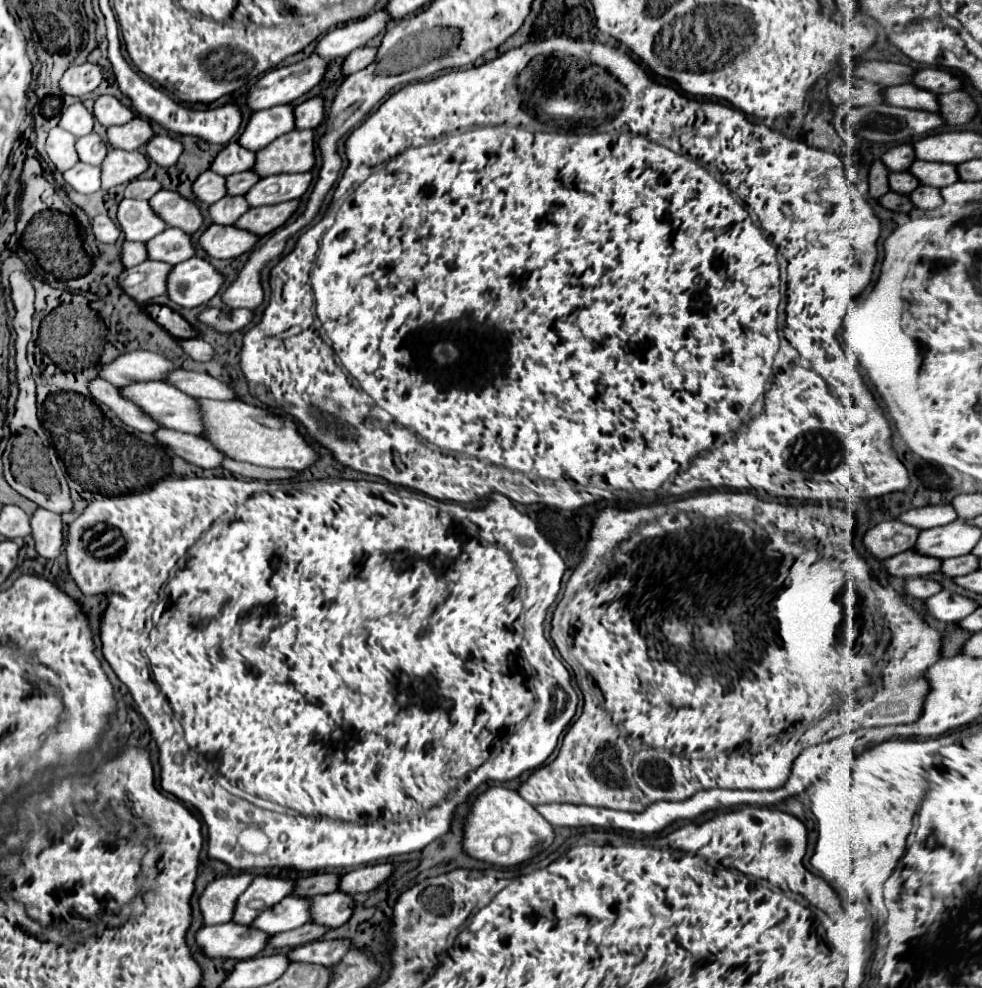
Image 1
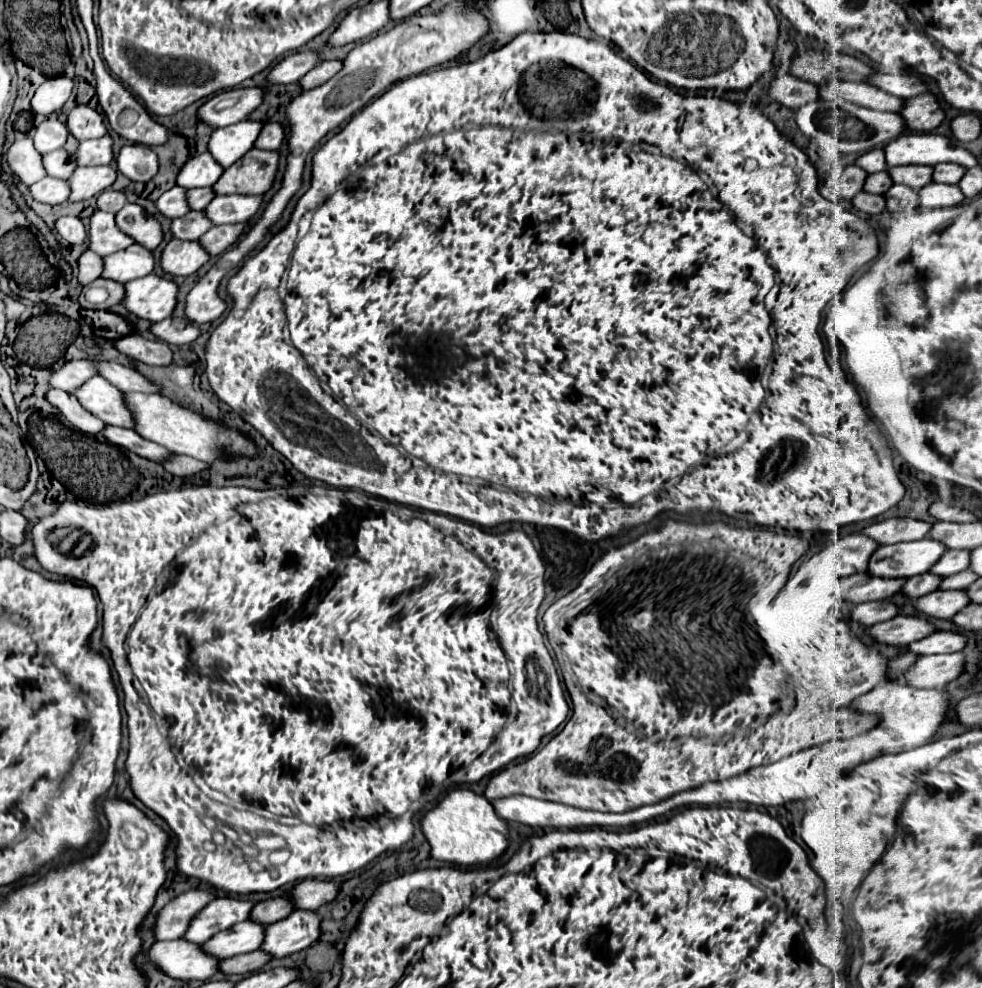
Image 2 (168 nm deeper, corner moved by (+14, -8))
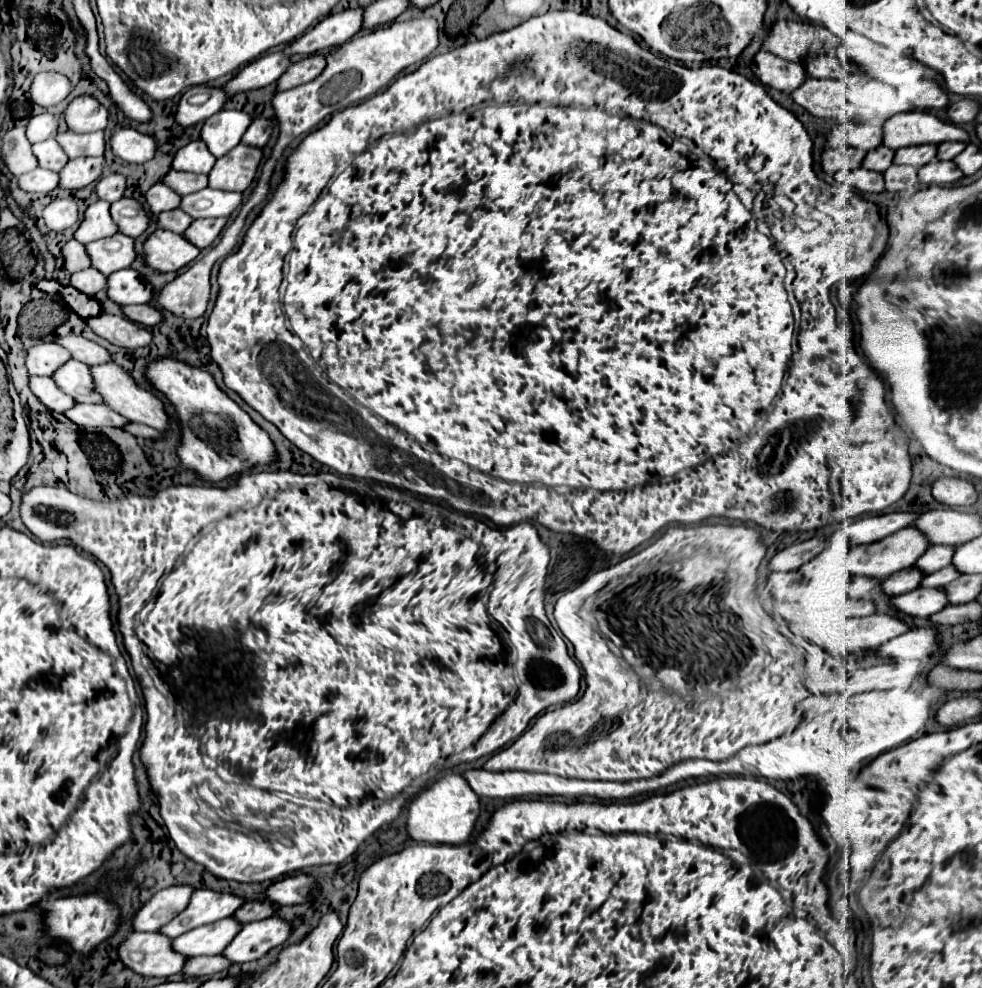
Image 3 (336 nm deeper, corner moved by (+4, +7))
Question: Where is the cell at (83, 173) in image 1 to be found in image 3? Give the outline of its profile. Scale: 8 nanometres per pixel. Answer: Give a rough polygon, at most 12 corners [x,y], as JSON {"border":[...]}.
{"border":[[36,168],[18,176],[24,192],[52,192],[58,174]]}

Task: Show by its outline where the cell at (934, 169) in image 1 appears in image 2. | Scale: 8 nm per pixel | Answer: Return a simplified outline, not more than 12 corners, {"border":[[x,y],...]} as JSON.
{"border":[[932,167],[888,169],[894,183],[922,189],[932,183]]}

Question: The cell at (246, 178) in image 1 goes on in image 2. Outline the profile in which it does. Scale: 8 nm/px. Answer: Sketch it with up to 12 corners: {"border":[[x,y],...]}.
{"border":[[212,187],[188,189],[190,209],[202,211],[214,199]]}

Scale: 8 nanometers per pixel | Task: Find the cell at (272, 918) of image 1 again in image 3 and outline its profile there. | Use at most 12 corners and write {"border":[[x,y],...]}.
{"border":[[224,918],[172,938],[186,958],[220,954],[242,928]]}

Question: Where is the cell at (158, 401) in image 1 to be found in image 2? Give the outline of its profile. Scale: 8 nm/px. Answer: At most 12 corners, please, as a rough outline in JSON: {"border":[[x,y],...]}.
{"border":[[106,379],[74,395],[104,423],[134,429],[124,393]]}

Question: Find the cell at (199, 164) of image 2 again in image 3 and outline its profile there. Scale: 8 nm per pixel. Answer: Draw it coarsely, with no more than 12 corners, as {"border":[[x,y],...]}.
{"border":[[200,140],[174,154],[172,168],[208,174],[216,158]]}

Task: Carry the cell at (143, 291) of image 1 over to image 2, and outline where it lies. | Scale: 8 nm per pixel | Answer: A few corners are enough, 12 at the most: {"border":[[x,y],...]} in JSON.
{"border":[[100,277],[84,285],[84,309],[110,309],[126,295],[122,283]]}

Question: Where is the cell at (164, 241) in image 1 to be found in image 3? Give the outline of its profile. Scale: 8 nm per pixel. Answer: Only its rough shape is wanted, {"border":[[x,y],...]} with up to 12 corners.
{"border":[[124,234],[86,244],[92,268],[108,276],[136,258]]}

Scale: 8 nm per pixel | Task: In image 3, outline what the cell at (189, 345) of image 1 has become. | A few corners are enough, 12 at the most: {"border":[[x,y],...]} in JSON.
{"border":[[124,316],[84,320],[94,334],[122,348],[142,348],[152,336]]}

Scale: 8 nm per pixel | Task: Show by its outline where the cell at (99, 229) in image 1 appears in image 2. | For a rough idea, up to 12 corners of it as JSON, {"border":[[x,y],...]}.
{"border":[[60,217],[54,231],[70,245],[82,245],[88,231],[78,217]]}

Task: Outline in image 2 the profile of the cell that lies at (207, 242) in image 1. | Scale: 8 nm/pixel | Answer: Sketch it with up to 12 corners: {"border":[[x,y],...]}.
{"border":[[172,239],[162,269],[192,275],[210,261],[200,241]]}

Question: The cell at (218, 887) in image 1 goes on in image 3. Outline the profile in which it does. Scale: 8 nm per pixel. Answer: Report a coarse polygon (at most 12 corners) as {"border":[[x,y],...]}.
{"border":[[192,886],[156,892],[132,918],[134,932],[156,932],[180,914]]}

